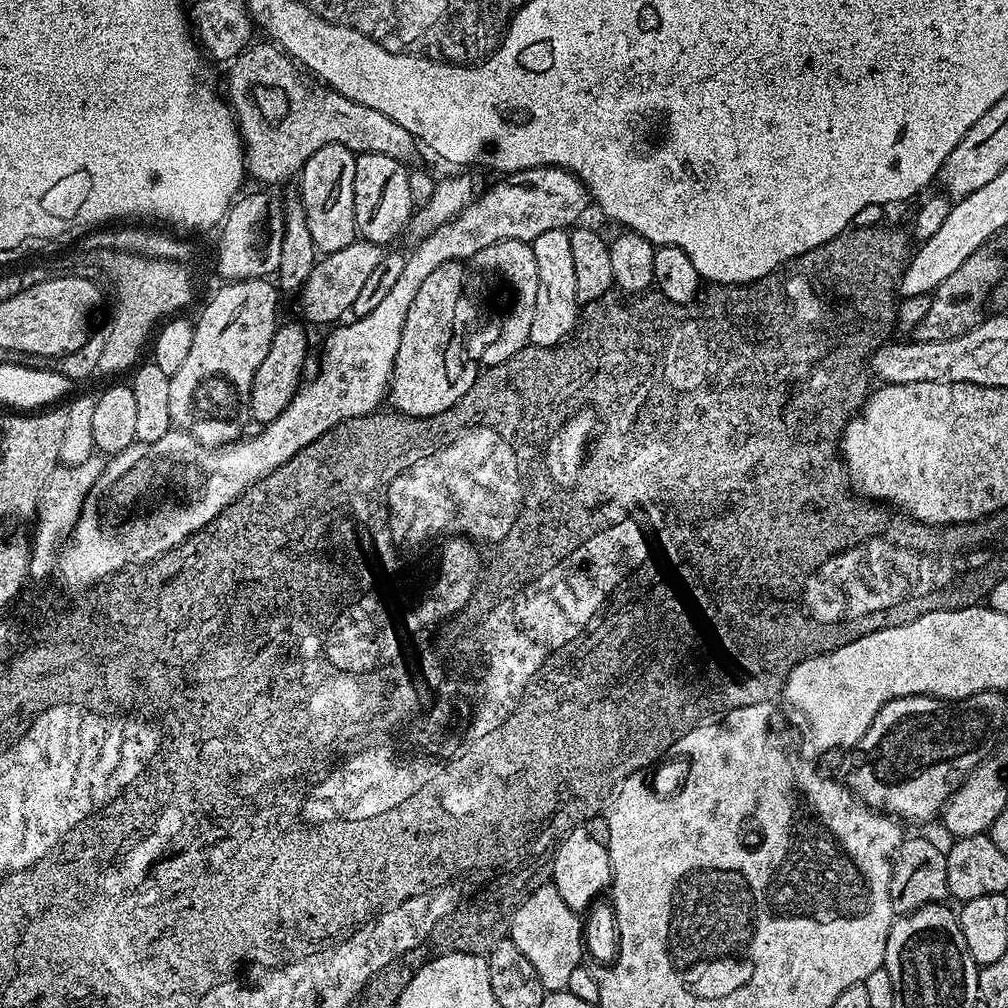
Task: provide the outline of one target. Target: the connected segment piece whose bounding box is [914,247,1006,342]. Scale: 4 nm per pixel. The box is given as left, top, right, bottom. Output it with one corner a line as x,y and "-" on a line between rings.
987,247
979,248
942,286
931,293
932,305
924,312
924,317
916,324
915,339
922,342
938,342
958,338
971,328
976,328
986,318
984,307
988,308
992,299
992,291
1005,279
1004,260
996,252
988,252

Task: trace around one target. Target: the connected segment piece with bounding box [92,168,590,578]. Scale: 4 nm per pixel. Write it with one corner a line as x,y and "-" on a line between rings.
527,168
526,170
522,170
521,172
513,172
507,178
500,178
500,181
498,181
497,184
493,186
493,188
488,188
485,190
485,192
483,189
483,191
481,191
474,200
472,200
468,205
466,205
465,208
462,209
461,212
458,213
456,217
446,222
444,225
438,226
438,228
434,230
432,233
430,233
428,237
421,239
419,243
415,245
417,246
417,248
414,249
412,253
409,251
407,255
405,255
404,265
402,266
402,274
398,274
398,278
394,278
394,286
390,286
390,291
386,293
386,298
382,298
382,302
378,302
378,306
374,306
374,310
370,310
369,312
357,315
355,318
352,318
356,320
350,321
349,324
346,324
347,322
344,322
341,323
339,326
333,327
331,329
331,331
333,332
329,334
328,341
326,341
324,344
324,353
322,353
320,356
320,369
317,370
316,377
314,377
313,380
309,382
309,384
308,381
301,383
300,387
296,389
294,398
286,406
286,410
282,410
282,414
278,414
278,418
274,418
273,420
271,420
269,424
263,425
263,427
259,429
260,433
258,433
257,436
246,437
247,435
245,435
243,438
237,438
233,440
232,443
230,444
221,444
220,447
218,448
209,448
208,445
200,443
200,441
196,439
193,433
187,430
173,430
171,432
167,432
166,435
164,435
164,437
158,438
158,442
150,442
149,444
141,444
137,442
135,444
131,444
130,446
126,446
126,450
122,450
121,452
118,453
117,456
107,457
103,470
101,471
100,474
98,474
97,480
93,482
92,489
96,491
96,496
98,496
98,498
94,498
94,502
96,502
96,500
102,500
102,498
104,498
104,502
108,502
108,504
104,504
104,506
110,506
108,510
112,510
112,516
110,516
110,518
116,518
116,524
112,524
112,526
116,526
116,528
112,528
112,532
116,530
116,534
118,534
118,536
116,536
116,540
112,540
112,544
110,544
110,550
108,550
108,552
110,552
108,556
112,556
112,558
114,558
114,562
110,562
110,568
113,569
110,570
110,578
115,577
117,574
123,573
124,567
126,567
127,564
140,564
139,566
147,566
151,564
153,560
157,560
159,556
165,556
165,554
167,554
167,552
170,551
171,548
178,547
178,545
180,545
183,540
189,540
194,533
196,533
198,530
202,530
203,528
205,528
205,526
207,526
207,524
209,524
211,520
213,520
216,516
220,515
220,512
221,510
223,510
223,508
225,508
226,506
230,506
233,502
235,502
236,499
238,499
240,495
244,493
244,491
247,488
249,488
251,484
256,484
257,481
263,478
266,474
270,474
274,470
278,470
278,466
282,466
283,464
285,464
285,462
287,462
287,460
289,460
290,458
294,458
294,454
298,454
298,450
302,450
306,446
310,446
310,442
314,442
315,440
318,439
319,436
321,436
322,434
326,434
327,432
329,432
331,428
333,428
334,426
338,426
342,422
346,422
350,418
358,418
359,416
369,416
370,413
377,411
377,409
379,409
381,405
383,405
380,404
383,402
383,400
385,403
386,397
389,395
390,392
390,385
392,382
392,371
394,370
394,362
396,361
396,358
398,356
398,346
402,342
402,326
406,326
406,314
410,310
410,302
414,302
414,297
418,295
418,290
420,289
420,287
422,287
423,280
425,280
425,278
427,278
427,276
430,273
432,273
435,268
437,268
438,266
442,266
442,262
454,262
455,260
459,260
461,262
471,261
473,256
476,256
482,250
486,250
486,246
494,246
494,242
506,242
507,240
527,240
531,242
531,240
533,240
534,238
538,238
538,234
546,234
546,230
558,230
559,228
565,230
571,229
573,226
579,225
581,221
583,221
580,219
583,218
584,211
587,210
588,204
590,208
590,197
588,194
588,187
584,185
584,183
582,183
582,181
580,181
580,179
578,179
575,176
575,174
573,174
572,172
567,172
567,170
564,168

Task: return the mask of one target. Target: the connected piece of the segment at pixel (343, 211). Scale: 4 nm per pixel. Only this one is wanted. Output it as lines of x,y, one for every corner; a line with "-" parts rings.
327,144
322,150
314,150
311,158
298,173
300,201
306,210
306,226
310,226
310,238
314,238
317,253
327,254
342,250
358,239
354,218
354,166
357,153
346,150
341,144

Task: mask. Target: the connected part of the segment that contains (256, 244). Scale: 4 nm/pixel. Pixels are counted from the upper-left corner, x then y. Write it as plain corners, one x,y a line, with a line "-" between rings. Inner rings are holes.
256,190
249,196
241,195
228,210
219,225
220,241
216,244
216,272
224,282
233,280
263,280
271,277
276,272
278,258
282,254
282,234
284,233
284,213
282,200
279,195
271,196
271,191

